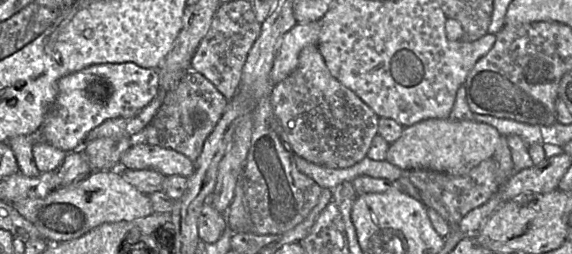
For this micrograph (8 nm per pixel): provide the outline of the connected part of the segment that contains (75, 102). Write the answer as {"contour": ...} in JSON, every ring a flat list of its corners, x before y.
{"contour":[[132,62,97,64,65,75,58,81,58,94,37,135,66,153,80,149,91,130,107,120,135,116,157,95,158,69,142,68]]}

